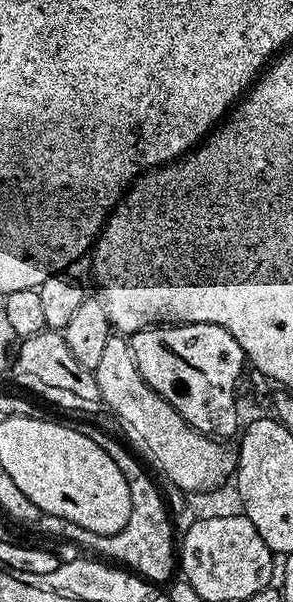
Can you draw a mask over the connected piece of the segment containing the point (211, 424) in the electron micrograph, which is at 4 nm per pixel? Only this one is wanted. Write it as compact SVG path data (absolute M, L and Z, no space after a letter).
M186 322L184 324L158 324L148 326L128 335L131 352L135 352L135 364L139 368L139 376L152 390L159 392L191 428L200 434L208 434L210 438L229 440L237 430L237 381L241 378L241 369L246 369L245 353L239 348L239 340L227 332L219 324L206 322Z

